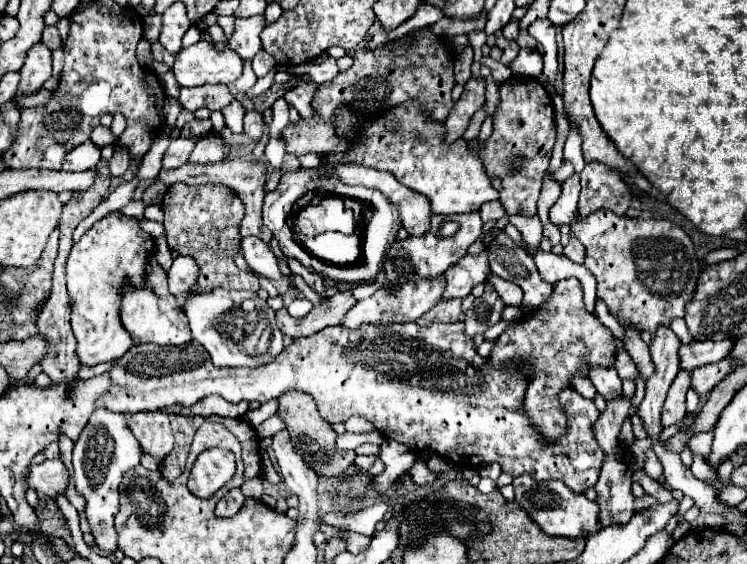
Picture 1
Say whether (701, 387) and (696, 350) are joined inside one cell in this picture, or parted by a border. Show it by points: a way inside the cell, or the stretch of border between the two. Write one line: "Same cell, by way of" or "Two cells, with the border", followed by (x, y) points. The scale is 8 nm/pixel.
Two cells, with the border (690, 372), (693, 369), (696, 369), (697, 367), (710, 365), (711, 363), (718, 363), (719, 361), (728, 358)

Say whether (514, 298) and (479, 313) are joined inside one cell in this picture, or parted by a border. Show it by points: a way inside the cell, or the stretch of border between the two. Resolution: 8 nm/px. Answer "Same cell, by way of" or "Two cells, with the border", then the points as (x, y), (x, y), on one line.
Two cells, with the border (486, 282), (490, 283), (495, 288), (497, 295), (501, 297), (501, 299), (505, 302), (506, 306)

